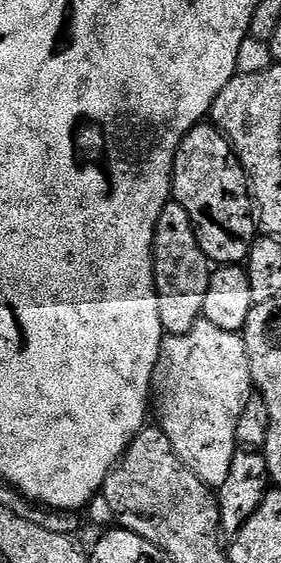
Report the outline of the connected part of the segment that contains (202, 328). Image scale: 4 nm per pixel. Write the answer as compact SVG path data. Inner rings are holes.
M203 318L196 322L196 326L192 326L192 330L188 330L188 334L166 336L163 339L162 353L154 371L152 412L158 415L157 427L168 438L179 460L211 490L217 490L224 478L228 478L228 470L232 470L232 458L238 444L236 422L240 422L240 414L244 414L244 406L251 395L248 354L239 333L220 330L220 326L212 326L212 322Z

